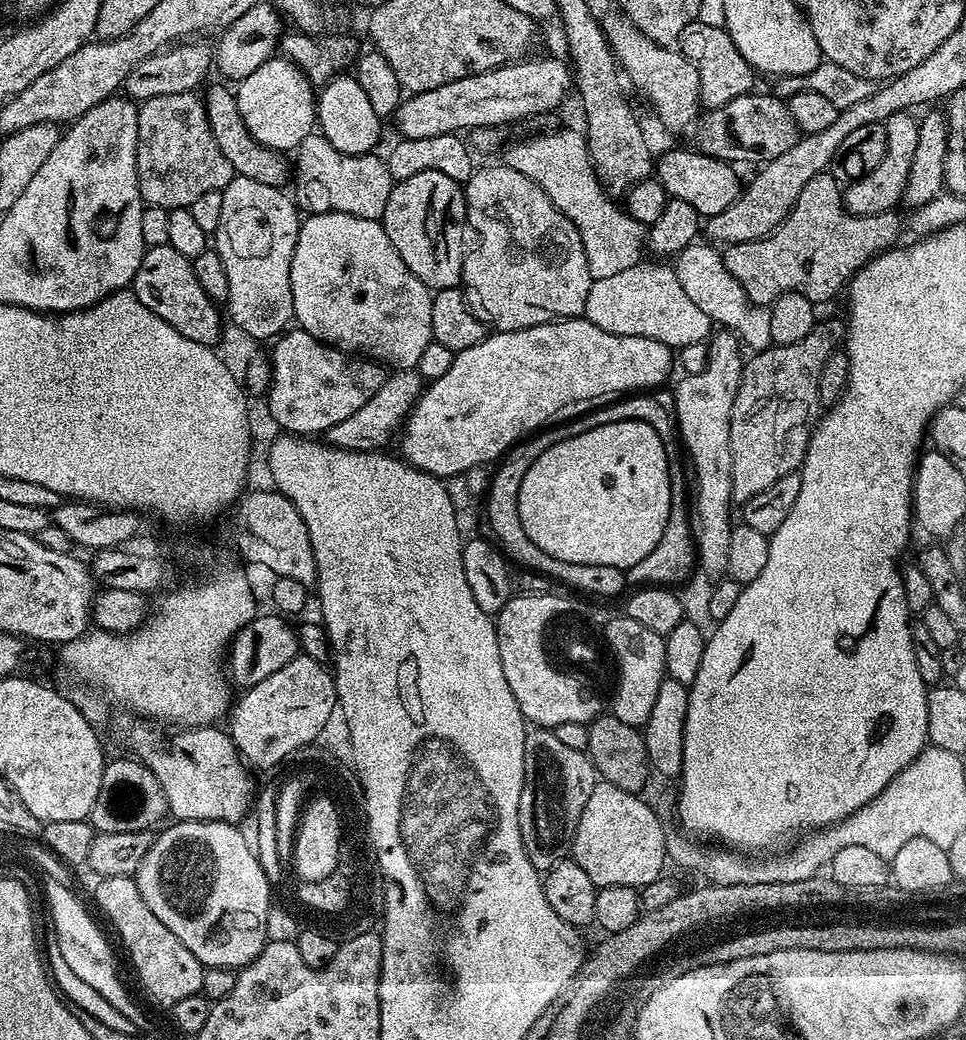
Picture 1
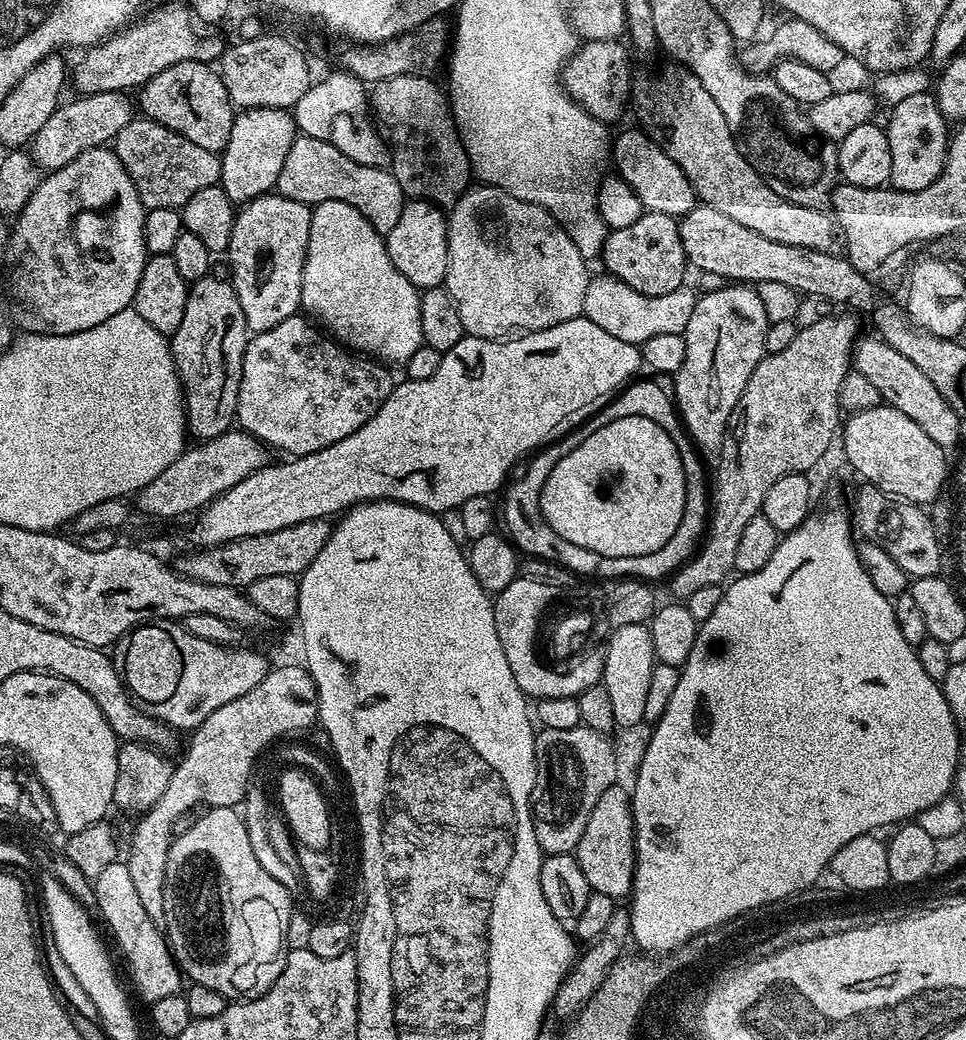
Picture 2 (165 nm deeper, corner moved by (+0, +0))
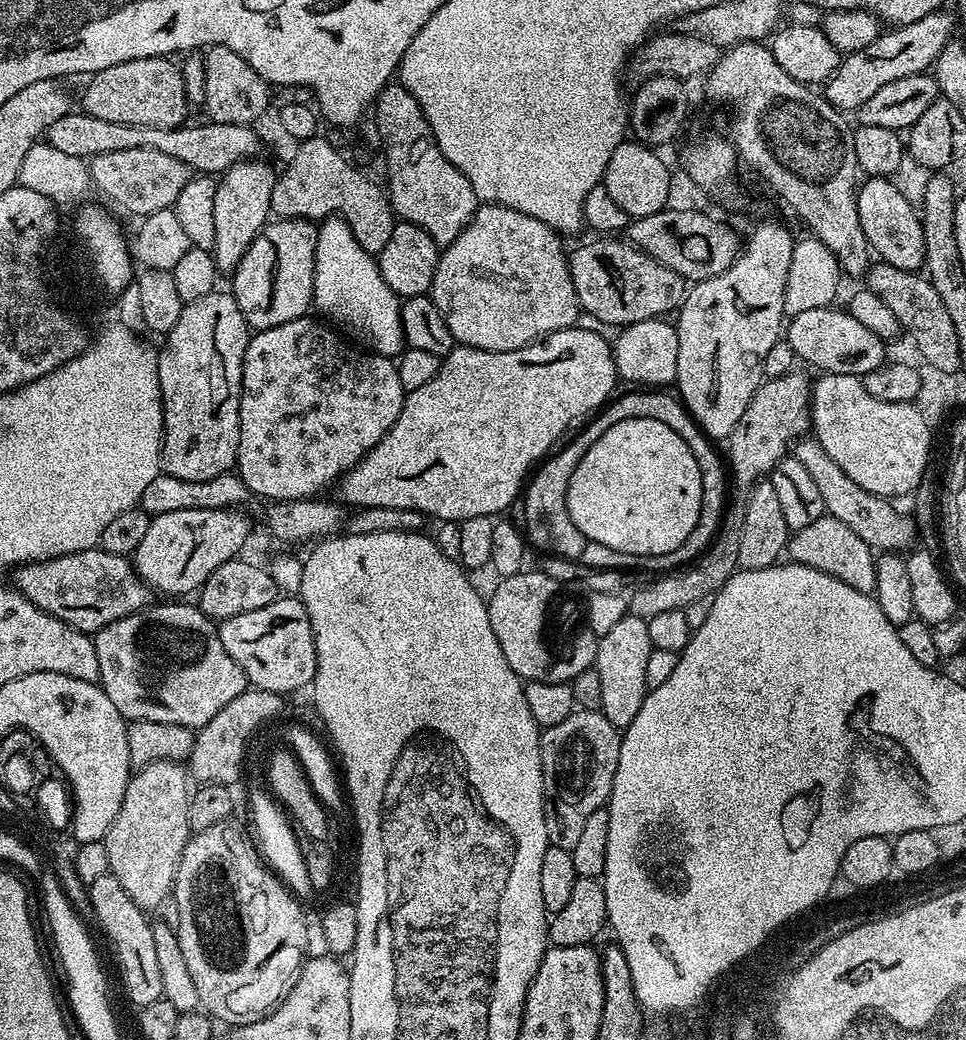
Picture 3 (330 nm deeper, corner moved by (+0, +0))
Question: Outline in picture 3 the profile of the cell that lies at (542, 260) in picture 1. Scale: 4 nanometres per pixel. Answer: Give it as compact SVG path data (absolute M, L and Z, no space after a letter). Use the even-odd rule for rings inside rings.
M481 203L470 218L468 225L440 252L440 260L436 263L434 278L432 279L432 287L430 289L432 301L434 306L438 306L442 318L446 320L446 326L450 328L453 341L465 348L477 348L487 352L509 352L531 344L533 340L539 340L542 336L549 336L551 332L573 327L577 323L582 309L576 297L574 282L570 278L570 270L568 269L569 253L566 248L564 252L563 246L560 245L560 240L561 237L553 228L546 226L546 222L538 222L538 218L530 218L530 214L522 214L518 210L510 210L501 204Z

